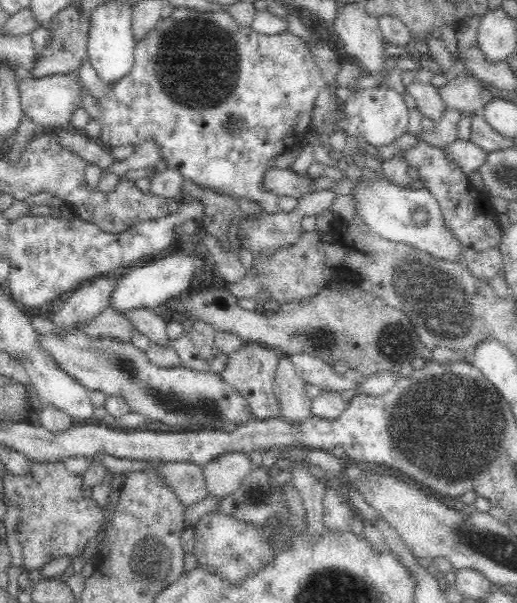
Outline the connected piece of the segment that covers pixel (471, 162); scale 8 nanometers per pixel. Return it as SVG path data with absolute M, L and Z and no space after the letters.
M456 139L440 149L444 151L446 159L458 167L469 181L472 173L484 162L486 157L486 153L469 140Z

